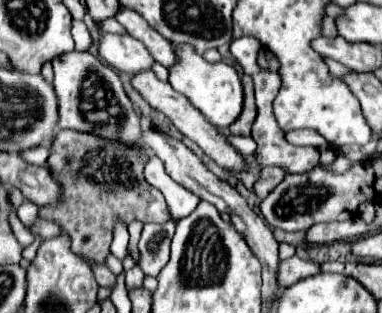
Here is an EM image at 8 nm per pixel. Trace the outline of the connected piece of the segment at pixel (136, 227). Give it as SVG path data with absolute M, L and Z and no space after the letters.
M132 222L132 224L128 226L128 230L130 230L130 250L132 250L132 254L134 254L136 262L138 262L138 250L136 250L136 244L138 244L140 232L142 232L142 222Z

